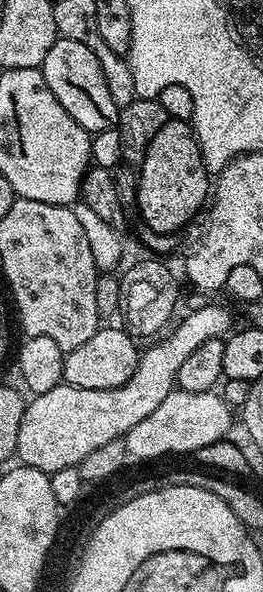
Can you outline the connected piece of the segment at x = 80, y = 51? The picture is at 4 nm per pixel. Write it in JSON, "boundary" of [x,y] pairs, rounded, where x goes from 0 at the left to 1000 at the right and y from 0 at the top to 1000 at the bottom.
{"boundary":[[[224,64],[186,81],[156,113],[171,128],[171,142],[186,142],[186,155],[217,162],[217,176],[308,209],[350,230],[392,220],[430,220],[452,211],[460,181],[430,176],[430,162],[399,144],[399,122],[384,122],[384,106],[354,95],[342,81],[323,81],[308,68]]]}

